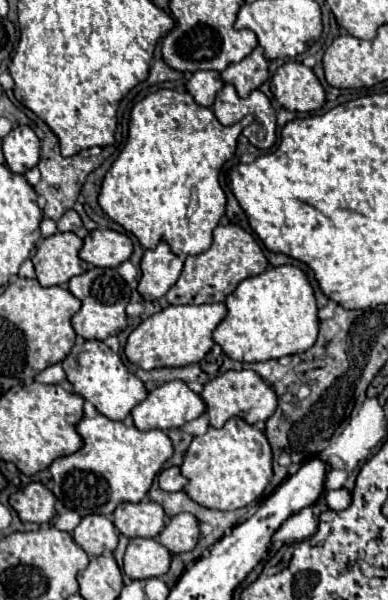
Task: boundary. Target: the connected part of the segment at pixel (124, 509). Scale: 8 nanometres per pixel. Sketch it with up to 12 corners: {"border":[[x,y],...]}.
{"border":[[119,504],[115,528],[127,538],[155,538],[163,530],[159,504]]}

